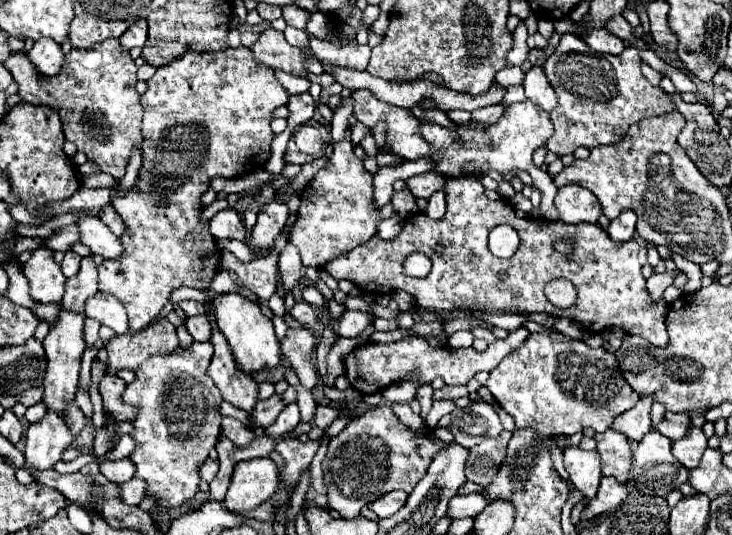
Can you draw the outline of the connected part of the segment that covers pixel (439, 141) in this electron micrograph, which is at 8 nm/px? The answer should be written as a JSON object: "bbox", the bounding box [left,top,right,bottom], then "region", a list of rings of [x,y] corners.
{"bbox":[421,101,557,221],"region":[[[523,101],[523,103],[513,103],[505,109],[503,117],[491,125],[491,127],[473,127],[473,121],[469,123],[469,127],[459,127],[459,137],[461,143],[453,141],[451,143],[451,133],[439,125],[433,123],[423,123],[421,125],[421,135],[425,139],[429,139],[429,143],[439,151],[437,155],[429,155],[431,159],[437,161],[437,173],[445,175],[445,177],[469,177],[471,171],[481,171],[487,173],[489,169],[499,171],[499,173],[507,173],[511,169],[523,169],[533,177],[533,185],[543,193],[541,199],[541,215],[549,221],[557,219],[557,209],[553,205],[557,187],[553,185],[551,177],[547,173],[543,173],[539,167],[533,165],[533,151],[543,147],[547,143],[547,139],[553,135],[553,123],[549,119],[549,113],[541,111],[537,105]]]}

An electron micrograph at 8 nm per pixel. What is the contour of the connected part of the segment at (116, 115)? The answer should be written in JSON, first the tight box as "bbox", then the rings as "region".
{"bbox":[5,39,143,179],"region":[[[107,39],[89,51],[71,49],[61,73],[53,77],[41,75],[21,51],[13,51],[9,59],[5,59],[5,67],[19,85],[19,97],[25,103],[47,105],[55,109],[65,123],[67,141],[73,141],[89,161],[101,167],[103,173],[123,179],[131,153],[135,149],[141,151],[143,145],[143,109],[135,89],[137,65],[129,51],[119,45],[119,39]]]}

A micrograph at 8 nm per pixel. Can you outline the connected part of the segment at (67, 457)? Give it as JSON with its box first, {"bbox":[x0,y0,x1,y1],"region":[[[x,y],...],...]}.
{"bbox":[63,419,93,461],"region":[[[89,419],[89,425],[79,433],[81,437],[71,443],[71,447],[65,451],[63,455],[63,461],[73,461],[75,457],[83,455],[83,453],[91,453],[91,447],[93,447],[93,427],[91,427],[91,419]]]}

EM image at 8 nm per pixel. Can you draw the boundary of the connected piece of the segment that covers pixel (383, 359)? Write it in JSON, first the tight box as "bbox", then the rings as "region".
{"bbox":[345,327,529,395],"region":[[[519,327],[513,333],[509,333],[507,339],[497,339],[495,343],[491,343],[483,353],[477,353],[473,347],[469,349],[431,347],[421,337],[405,337],[393,343],[369,341],[357,346],[354,350],[358,351],[351,351],[345,357],[345,377],[349,379],[351,387],[361,391],[363,395],[383,391],[387,385],[395,383],[397,379],[413,379],[413,377],[421,377],[423,383],[431,383],[433,379],[441,377],[447,385],[467,385],[467,381],[473,379],[477,371],[491,371],[493,367],[497,367],[505,359],[505,355],[515,351],[527,337],[529,331],[525,327]]]}

